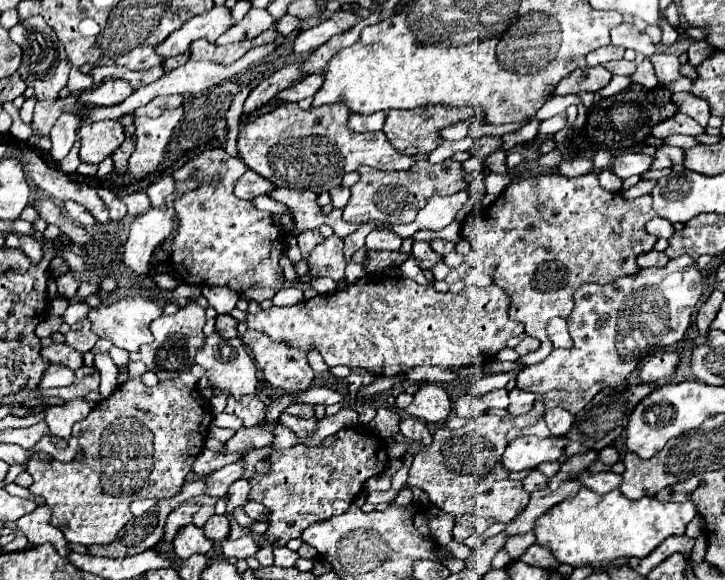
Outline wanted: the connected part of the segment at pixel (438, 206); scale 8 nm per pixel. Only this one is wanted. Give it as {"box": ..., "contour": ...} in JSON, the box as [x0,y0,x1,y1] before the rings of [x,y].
{"box":[390,189,469,239],"contour":[[[463,189],[463,191],[459,191],[455,195],[447,195],[447,197],[433,197],[419,211],[419,215],[413,223],[390,224],[390,227],[394,233],[403,239],[413,237],[421,229],[439,231],[455,219],[457,211],[467,203],[467,199],[469,199],[469,189]]]}

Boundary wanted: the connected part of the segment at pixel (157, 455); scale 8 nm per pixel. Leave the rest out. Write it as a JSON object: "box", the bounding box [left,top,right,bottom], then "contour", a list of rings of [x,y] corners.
{"box":[27,363,213,547],"contour":[[[129,363],[131,379],[119,385],[107,399],[101,399],[85,419],[73,425],[73,435],[79,437],[79,449],[83,453],[81,459],[59,463],[55,459],[47,461],[47,455],[37,453],[27,463],[27,473],[33,477],[29,491],[45,499],[47,507],[51,509],[49,523],[61,529],[69,543],[87,547],[115,541],[117,533],[131,519],[129,505],[135,501],[135,497],[169,497],[171,493],[179,493],[179,485],[183,485],[193,461],[203,451],[203,443],[213,421],[211,405],[197,389],[199,377],[205,375],[203,369],[193,365],[179,377],[159,381],[155,387],[141,383],[139,377],[143,371],[143,363]]]}

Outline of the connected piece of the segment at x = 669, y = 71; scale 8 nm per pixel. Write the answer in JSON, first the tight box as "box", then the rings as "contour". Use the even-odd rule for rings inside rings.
{"box":[649,53,679,81],"contour":[[[655,53],[649,57],[649,61],[653,63],[655,67],[655,73],[657,73],[657,79],[659,81],[675,81],[679,79],[679,59],[677,55],[667,55],[667,53]]]}

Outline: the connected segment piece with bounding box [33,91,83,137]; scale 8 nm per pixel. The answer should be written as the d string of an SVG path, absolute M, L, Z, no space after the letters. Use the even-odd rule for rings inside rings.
M77 91L77 93L71 93L69 97L65 99L59 99L59 101L53 101L51 105L43 105L43 101L37 101L35 105L35 115L33 115L33 121L37 125L37 129L41 131L43 137L49 137L49 131L53 127L53 123L57 121L59 117L59 111L65 107L65 105L71 105L77 101L77 97L81 95L83 91Z

